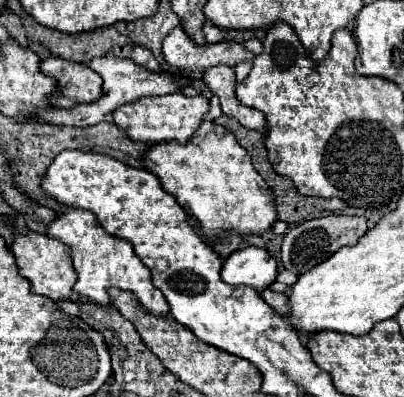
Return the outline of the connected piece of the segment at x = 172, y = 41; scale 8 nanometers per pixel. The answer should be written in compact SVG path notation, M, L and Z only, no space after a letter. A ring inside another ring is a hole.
M178 25L162 43L164 59L178 71L206 71L208 67L228 65L236 67L242 61L252 61L254 55L240 43L216 43L216 45L194 45L184 29Z

